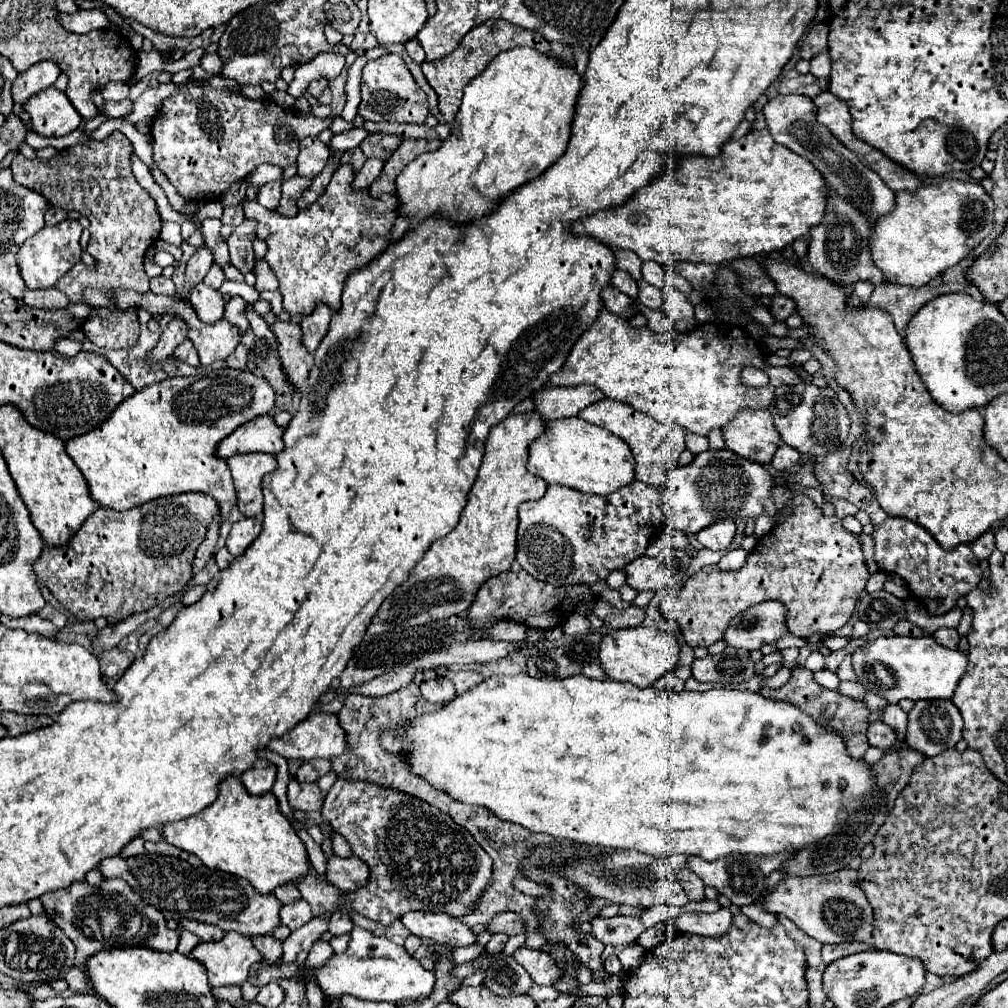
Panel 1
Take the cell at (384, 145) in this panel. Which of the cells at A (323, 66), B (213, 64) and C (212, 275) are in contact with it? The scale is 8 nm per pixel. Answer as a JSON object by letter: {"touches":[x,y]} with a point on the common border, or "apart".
{"A":"apart","B":"apart","C":"apart"}

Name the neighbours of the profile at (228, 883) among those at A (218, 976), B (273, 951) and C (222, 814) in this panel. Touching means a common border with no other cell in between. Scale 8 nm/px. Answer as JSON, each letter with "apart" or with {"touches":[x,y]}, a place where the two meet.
{"A":{"touches":[239,933]},"B":{"touches":[261,934]},"C":{"touches":[238,876]}}

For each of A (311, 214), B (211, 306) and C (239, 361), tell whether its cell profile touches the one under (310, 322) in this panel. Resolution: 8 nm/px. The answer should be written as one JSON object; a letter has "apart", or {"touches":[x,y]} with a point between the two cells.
{"A":{"touches":[317,304]},"B":"apart","C":"apart"}

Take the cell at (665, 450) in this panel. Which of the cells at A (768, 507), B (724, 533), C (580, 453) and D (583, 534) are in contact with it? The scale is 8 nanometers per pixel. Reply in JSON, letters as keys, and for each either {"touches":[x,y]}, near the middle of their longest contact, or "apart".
{"A":{"touches":[667,476]},"B":"apart","C":{"touches":[616,436]},"D":{"touches":[647,484]}}

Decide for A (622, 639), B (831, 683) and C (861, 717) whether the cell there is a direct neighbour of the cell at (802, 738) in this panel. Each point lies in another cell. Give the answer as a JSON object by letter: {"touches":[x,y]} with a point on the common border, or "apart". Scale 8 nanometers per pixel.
{"A":{"touches":[629,682]},"B":"apart","C":{"touches":[816,720]}}

